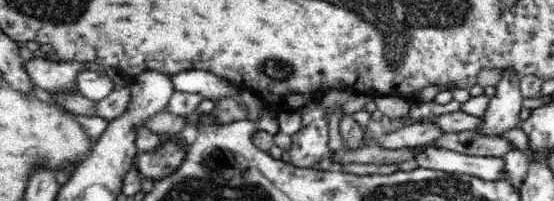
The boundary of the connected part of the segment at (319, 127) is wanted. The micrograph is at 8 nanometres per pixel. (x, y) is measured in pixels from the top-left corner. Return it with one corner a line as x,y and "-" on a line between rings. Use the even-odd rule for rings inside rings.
317,106
304,107
299,111
302,123
299,131
291,135
290,163
301,168
330,169
329,127
324,120
324,112

